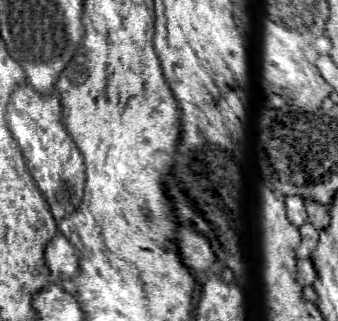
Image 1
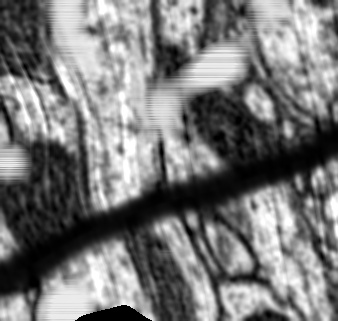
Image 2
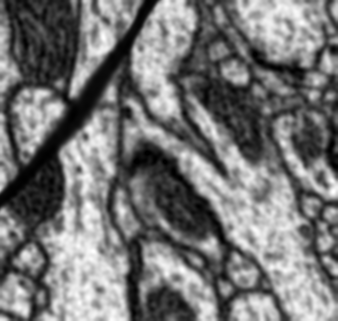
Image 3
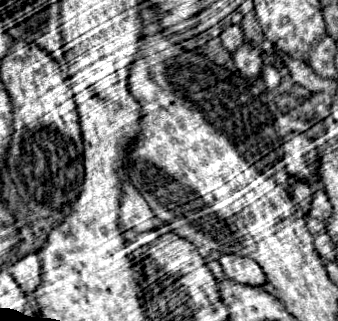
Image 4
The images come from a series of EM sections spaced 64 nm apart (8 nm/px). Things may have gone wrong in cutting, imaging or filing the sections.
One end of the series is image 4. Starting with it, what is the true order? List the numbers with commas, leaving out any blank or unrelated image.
4, 2, 3, 1

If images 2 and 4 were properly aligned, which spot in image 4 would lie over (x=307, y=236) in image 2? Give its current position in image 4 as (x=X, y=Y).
(x=317, y=261)

